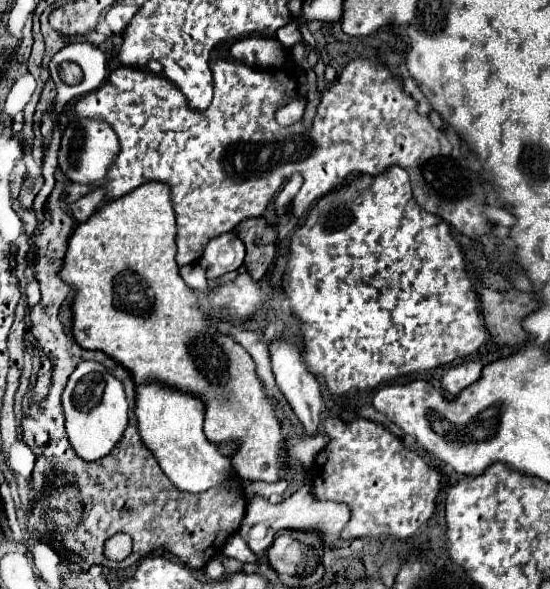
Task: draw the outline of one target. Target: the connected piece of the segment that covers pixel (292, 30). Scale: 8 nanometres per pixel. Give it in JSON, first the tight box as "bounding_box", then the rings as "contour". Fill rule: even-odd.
{"bounding_box":[276,22,302,50],"contour":[[[290,22],[288,26],[280,28],[280,30],[276,32],[276,38],[278,38],[278,42],[282,44],[282,48],[284,48],[284,50],[292,48],[292,46],[296,44],[296,40],[302,40],[302,36],[300,36],[300,32],[298,32],[298,24],[296,24],[296,22]]]}

